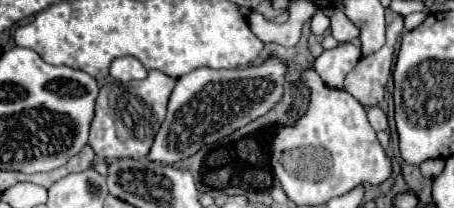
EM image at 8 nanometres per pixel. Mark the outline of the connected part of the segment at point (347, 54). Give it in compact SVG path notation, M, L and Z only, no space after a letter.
M343 43L343 45L337 45L335 49L319 55L313 69L319 73L321 81L327 87L341 89L343 79L357 65L359 59L361 59L361 49L351 43Z

